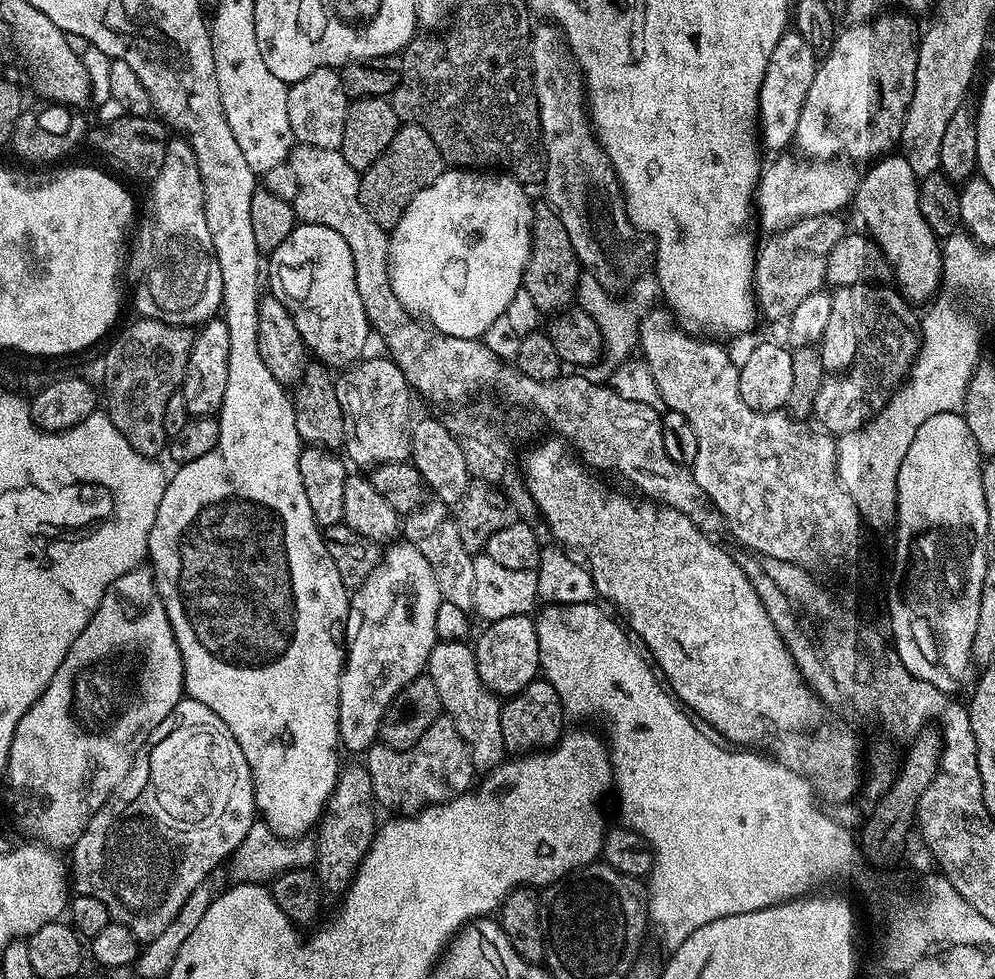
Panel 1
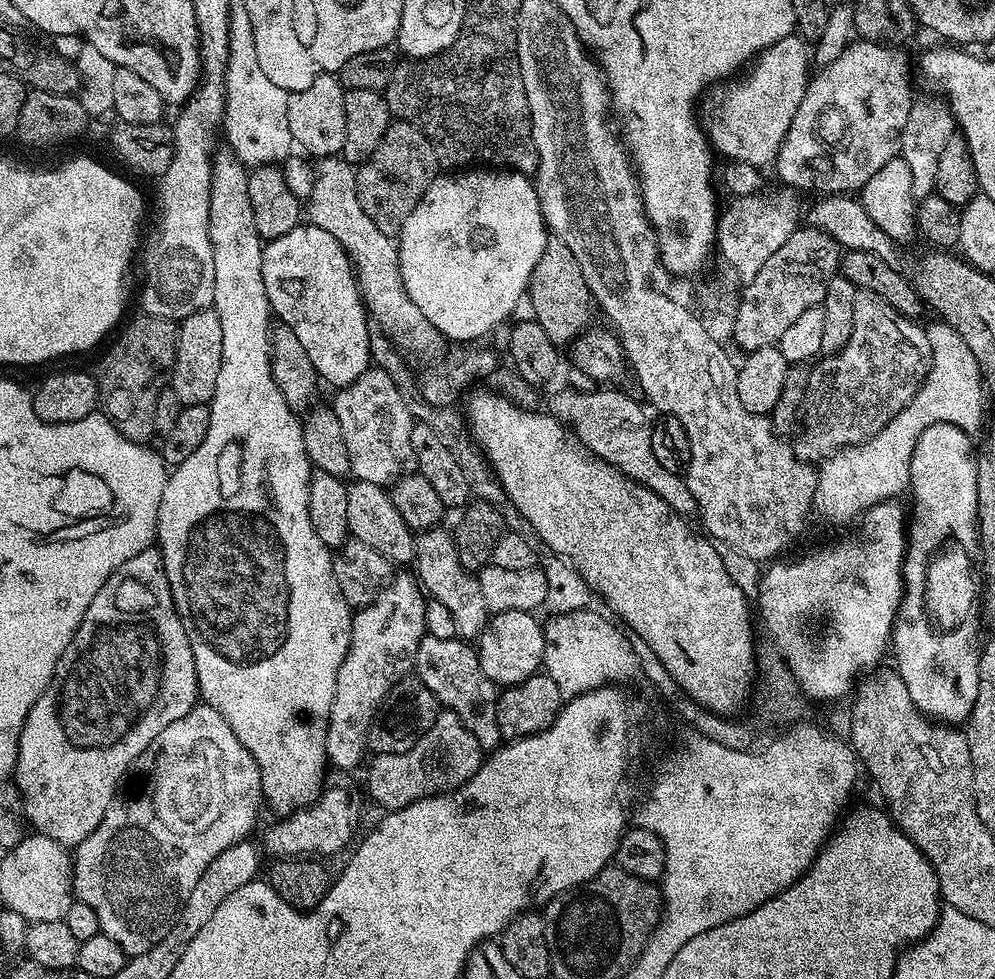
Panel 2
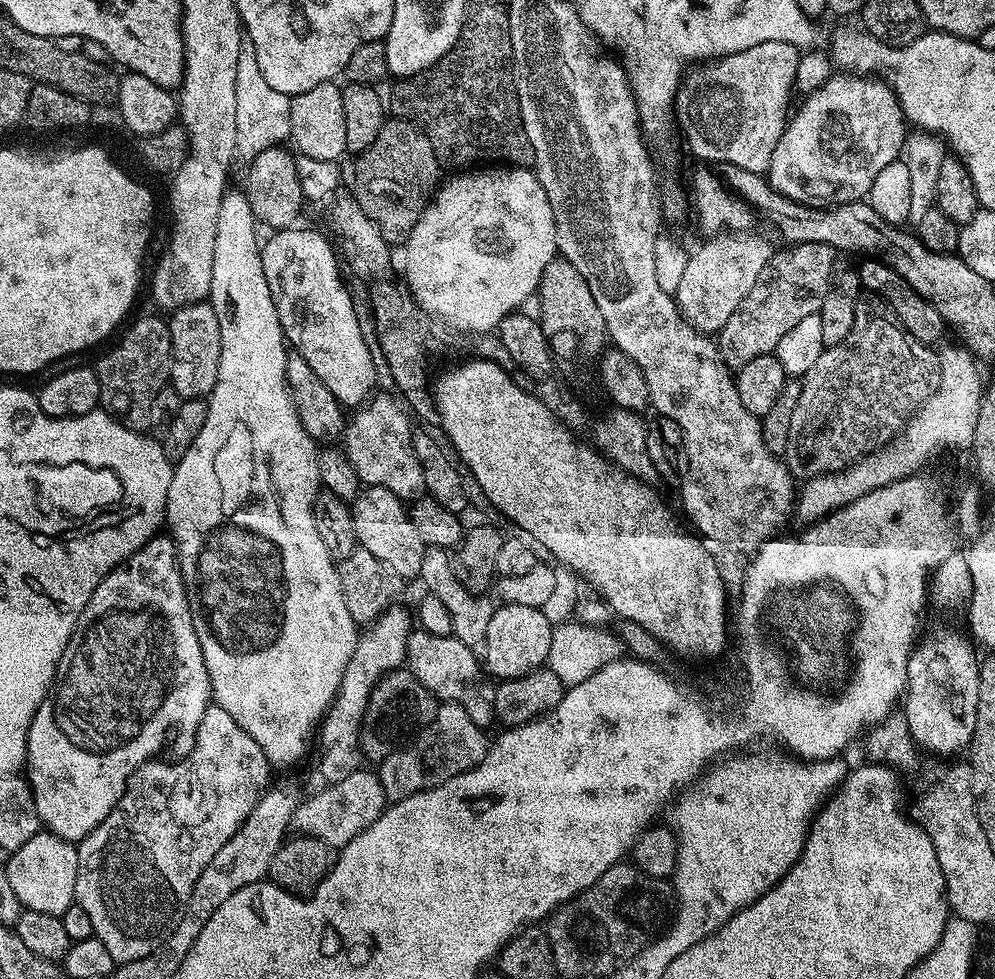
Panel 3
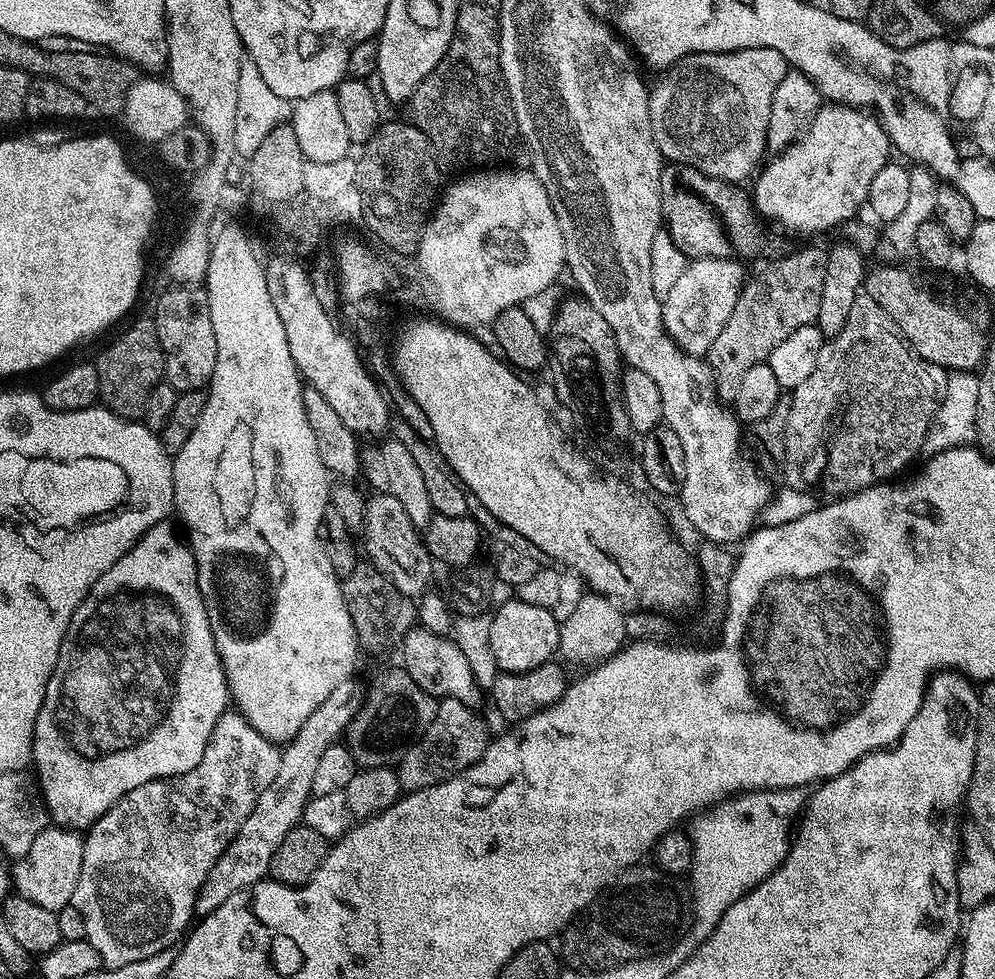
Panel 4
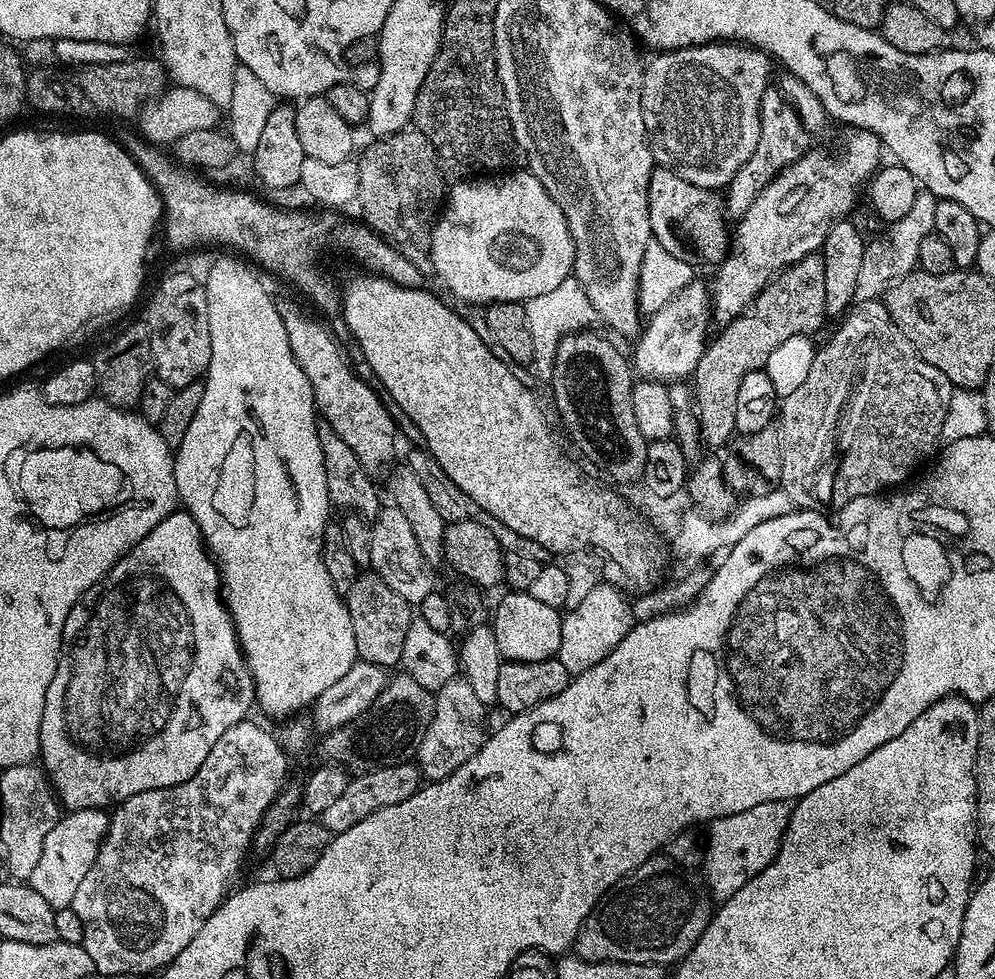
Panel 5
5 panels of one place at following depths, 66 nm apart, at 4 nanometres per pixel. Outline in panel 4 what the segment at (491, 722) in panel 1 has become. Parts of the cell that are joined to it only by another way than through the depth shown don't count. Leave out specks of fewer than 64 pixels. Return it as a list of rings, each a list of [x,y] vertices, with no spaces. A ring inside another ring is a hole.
[[[414,626],[404,635],[398,651],[404,655],[404,671],[410,674],[410,678],[414,678],[414,682],[418,682],[418,686],[422,686],[422,690],[437,698],[452,696],[463,704],[469,704],[471,708],[481,707],[482,689],[474,674],[470,674],[470,665],[466,662],[462,650],[458,650],[455,640]]]

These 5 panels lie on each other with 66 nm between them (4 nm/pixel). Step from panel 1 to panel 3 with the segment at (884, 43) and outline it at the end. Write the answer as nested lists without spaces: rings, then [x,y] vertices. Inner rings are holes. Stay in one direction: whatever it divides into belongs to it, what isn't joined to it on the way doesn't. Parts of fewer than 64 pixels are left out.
[[[868,74],[843,75],[832,75],[821,88],[803,97],[800,109],[791,113],[778,146],[774,146],[774,154],[770,154],[768,187],[808,208],[835,208],[837,204],[864,200],[878,173],[890,162],[901,159],[904,151],[906,121],[892,87]]]

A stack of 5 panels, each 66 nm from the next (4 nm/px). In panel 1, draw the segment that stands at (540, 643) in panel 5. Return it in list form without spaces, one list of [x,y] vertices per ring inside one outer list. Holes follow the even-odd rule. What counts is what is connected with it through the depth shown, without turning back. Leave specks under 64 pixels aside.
[[[531,615],[498,618],[485,628],[488,629],[474,640],[478,678],[482,678],[485,686],[500,698],[521,692],[541,671],[535,619]]]

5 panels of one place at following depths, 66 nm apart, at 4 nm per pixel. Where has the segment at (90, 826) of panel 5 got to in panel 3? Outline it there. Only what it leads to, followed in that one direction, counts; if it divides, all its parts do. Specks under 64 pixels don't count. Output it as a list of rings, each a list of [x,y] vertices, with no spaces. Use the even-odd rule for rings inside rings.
[[[41,830],[16,852],[7,857],[6,867],[10,887],[18,894],[18,902],[29,912],[54,914],[63,917],[64,911],[76,899],[76,879],[80,865],[79,847],[47,830]]]

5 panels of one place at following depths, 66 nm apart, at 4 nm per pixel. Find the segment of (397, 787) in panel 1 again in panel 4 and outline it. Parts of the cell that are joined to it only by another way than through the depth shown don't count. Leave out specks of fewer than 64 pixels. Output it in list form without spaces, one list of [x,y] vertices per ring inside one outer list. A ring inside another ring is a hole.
[[[452,696],[443,697],[437,703],[434,722],[430,722],[420,739],[410,746],[410,750],[406,750],[406,754],[400,760],[398,775],[401,789],[417,792],[446,782],[477,764],[490,743],[488,728],[480,714],[477,709]]]

